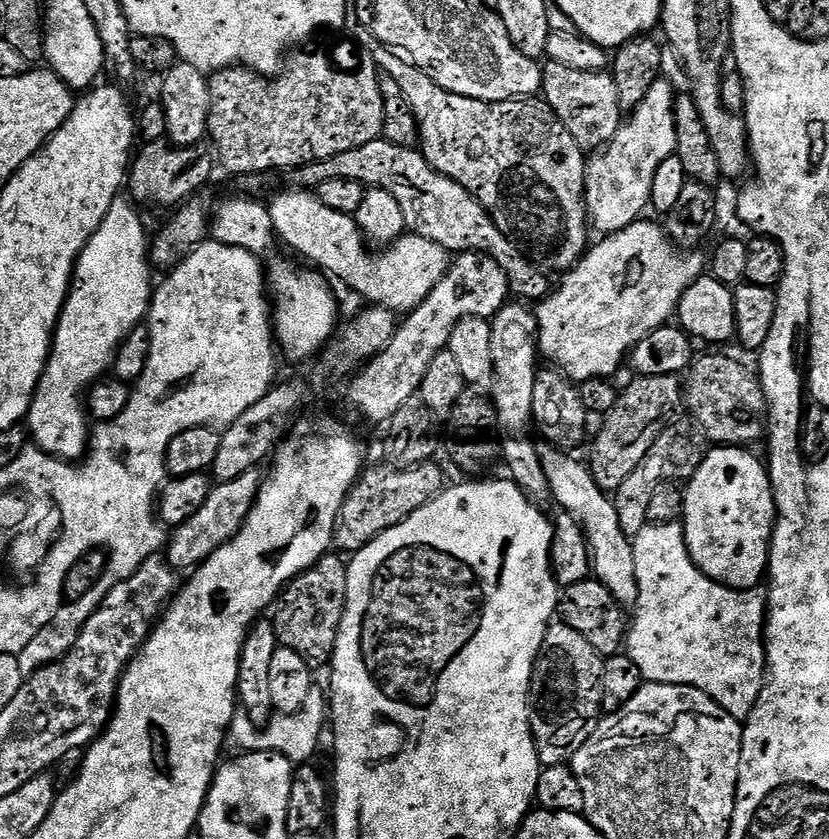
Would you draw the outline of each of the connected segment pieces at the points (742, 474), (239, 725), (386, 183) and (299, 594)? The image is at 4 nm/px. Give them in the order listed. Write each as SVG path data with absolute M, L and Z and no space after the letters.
M716 446L705 455L704 459L695 465L696 473L692 476L692 481L684 488L684 515L682 523L684 525L684 541L688 547L690 558L714 582L725 584L728 588L755 588L765 579L768 570L768 550L772 547L772 529L776 522L776 503L772 493L772 479L768 477L768 469L765 461L756 456L751 456L751 451L740 446Z
M313 686L306 698L306 706L289 716L273 715L272 720L263 726L250 722L250 718L237 714L232 720L230 729L230 744L241 753L249 752L276 752L284 756L293 766L307 765L315 754L316 747L320 744L320 735L325 735L326 725L330 720L330 700L320 686Z
M381 138L374 142L366 142L366 146L358 146L354 150L334 154L334 158L303 164L300 168L291 169L287 176L292 183L289 185L296 190L318 190L322 182L330 182L330 178L350 178L350 182L358 182L368 188L386 190L386 194L391 194L398 202L398 207L402 210L404 227L411 235L421 236L430 242L438 242L438 246L445 248L449 254L477 252L494 258L494 262L498 262L498 266L502 266L503 272L506 273L509 293L517 301L539 302L545 300L553 291L554 284L548 281L551 280L549 273L538 267L509 236L502 234L502 230L498 230L494 218L490 218L485 208L462 185L451 180L446 174L434 170L434 166L430 166L423 151L406 146L394 146L394 142Z
M329 554L318 562L314 562L314 566L310 566L295 580L288 583L288 587L278 597L278 603L274 608L274 613L276 612L276 620L274 619L276 636L280 639L283 647L294 650L294 654L299 654L302 662L306 662L313 670L319 670L323 664L325 667L334 654L338 630L344 617L347 589L348 566L345 557L340 554Z

